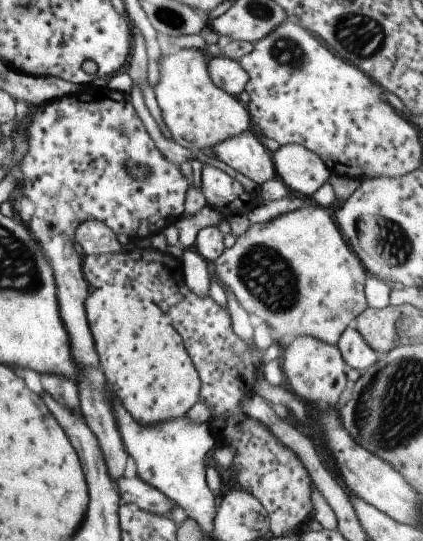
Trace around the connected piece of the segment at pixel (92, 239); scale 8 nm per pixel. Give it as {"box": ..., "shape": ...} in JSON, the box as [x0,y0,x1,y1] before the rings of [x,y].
{"box":[74,221,126,256],"shape":[[[83,221],[75,229],[74,239],[85,256],[113,254],[126,248],[118,243],[115,233],[103,222]]]}

